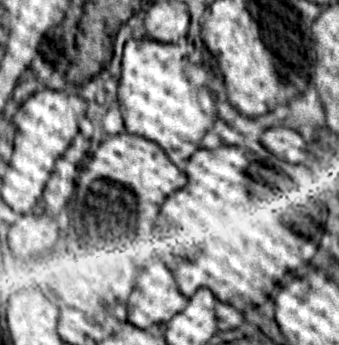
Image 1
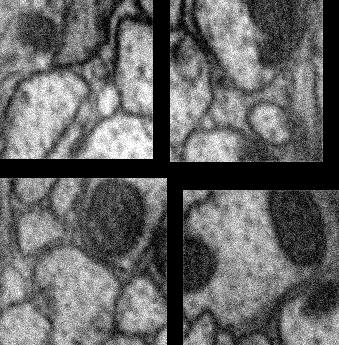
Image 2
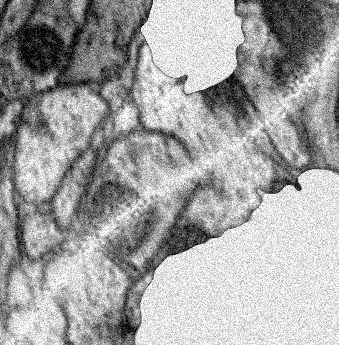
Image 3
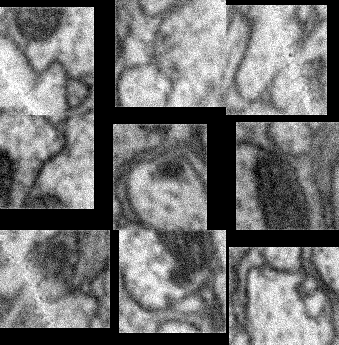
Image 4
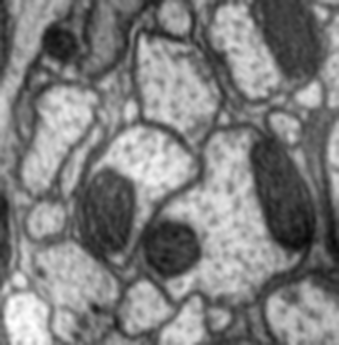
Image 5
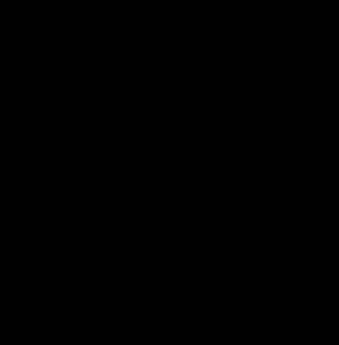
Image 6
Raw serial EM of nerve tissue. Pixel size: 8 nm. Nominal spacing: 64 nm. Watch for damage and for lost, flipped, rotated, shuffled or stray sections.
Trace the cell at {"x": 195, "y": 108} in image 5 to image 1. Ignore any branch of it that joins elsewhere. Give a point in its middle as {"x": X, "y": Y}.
{"x": 153, "y": 97}

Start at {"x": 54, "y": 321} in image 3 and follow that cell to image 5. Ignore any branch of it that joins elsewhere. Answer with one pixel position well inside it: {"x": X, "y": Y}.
{"x": 26, "y": 315}

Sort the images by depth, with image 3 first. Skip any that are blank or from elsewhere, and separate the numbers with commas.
3, 2, 4, 1, 5

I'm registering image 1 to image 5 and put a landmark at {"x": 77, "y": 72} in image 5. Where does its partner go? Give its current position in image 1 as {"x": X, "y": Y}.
{"x": 64, "y": 79}

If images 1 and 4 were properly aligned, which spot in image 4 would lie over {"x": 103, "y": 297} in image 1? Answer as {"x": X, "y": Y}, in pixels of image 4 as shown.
{"x": 216, "y": 64}

